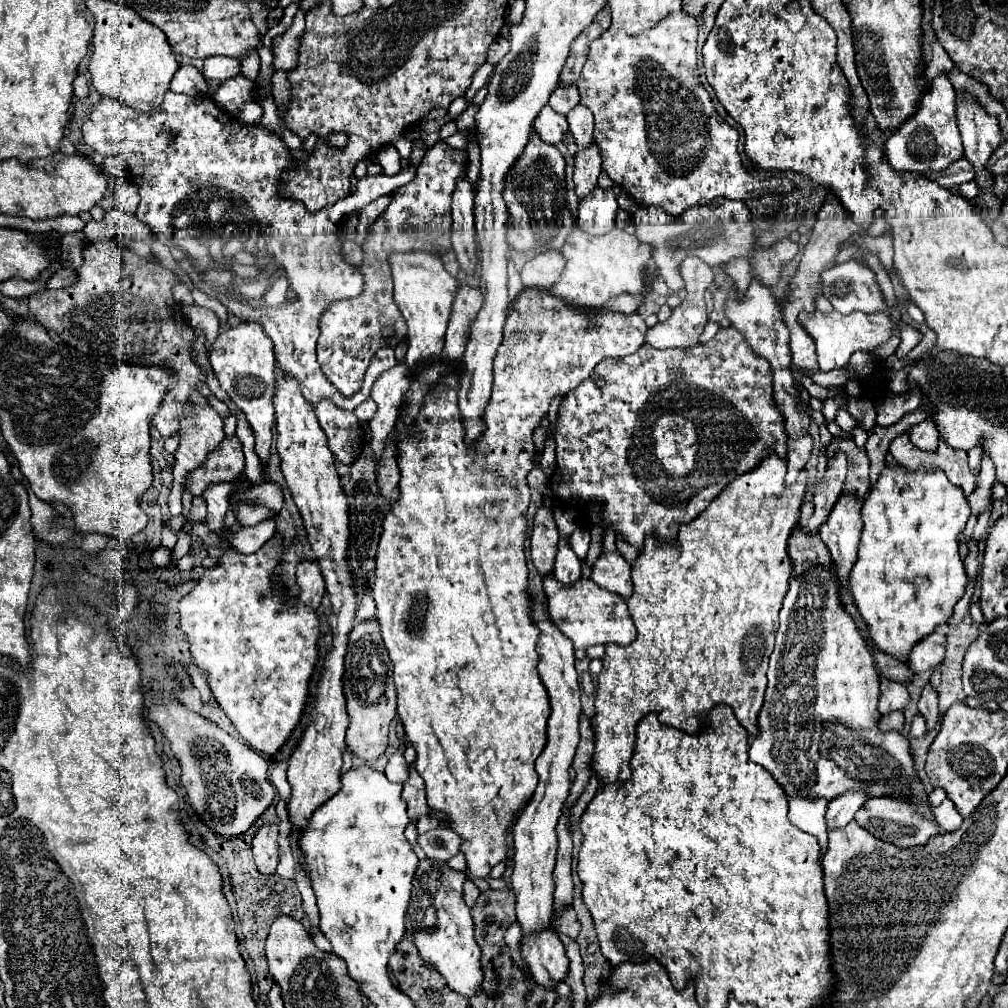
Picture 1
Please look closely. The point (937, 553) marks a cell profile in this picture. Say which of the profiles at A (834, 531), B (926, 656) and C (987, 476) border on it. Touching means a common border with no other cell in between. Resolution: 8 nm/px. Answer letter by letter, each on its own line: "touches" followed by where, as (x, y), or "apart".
A: touches (858, 544)
B: touches (916, 644)
C: touches (969, 505)

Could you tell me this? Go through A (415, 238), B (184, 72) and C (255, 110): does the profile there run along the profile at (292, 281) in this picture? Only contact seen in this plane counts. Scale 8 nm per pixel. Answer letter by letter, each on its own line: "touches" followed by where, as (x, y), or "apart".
A: touches (319, 333)
B: touches (187, 94)
C: touches (247, 124)

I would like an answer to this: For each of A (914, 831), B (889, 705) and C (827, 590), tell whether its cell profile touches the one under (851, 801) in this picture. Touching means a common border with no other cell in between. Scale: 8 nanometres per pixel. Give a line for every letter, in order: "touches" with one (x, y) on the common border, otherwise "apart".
A: touches (860, 808)
B: apart
C: touches (849, 791)

